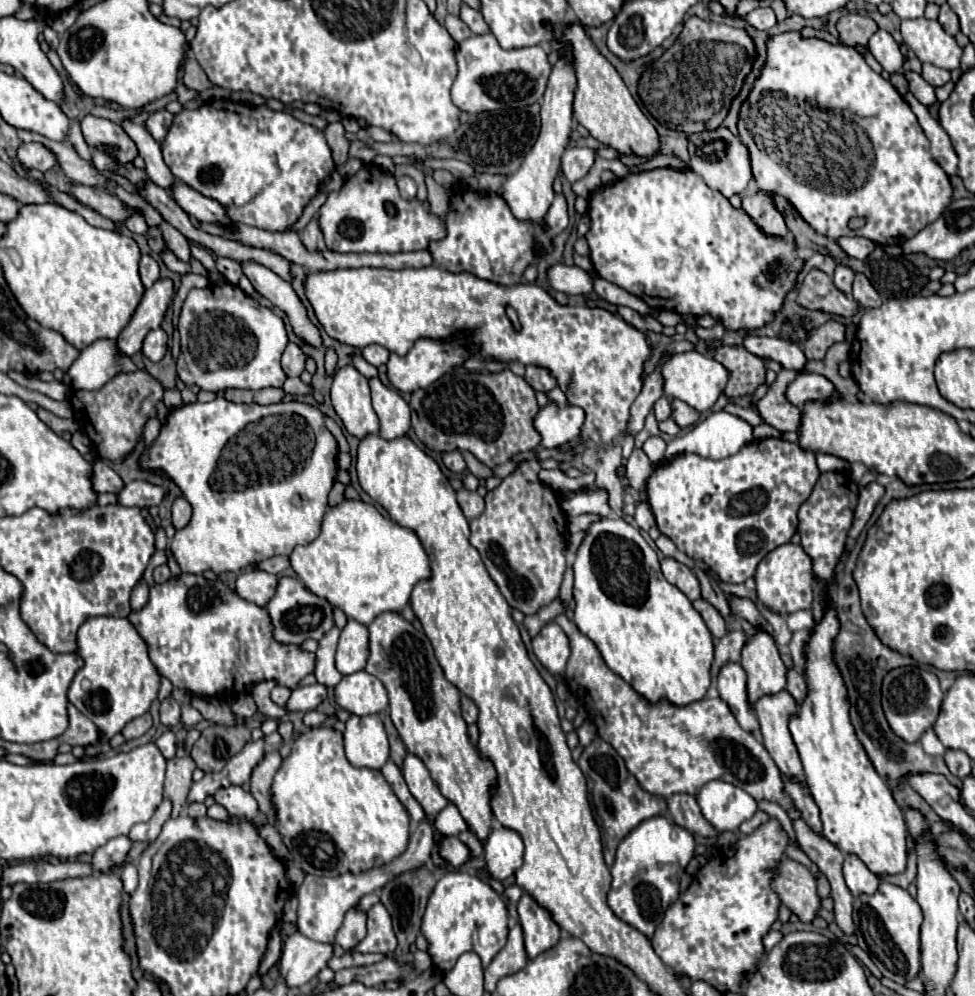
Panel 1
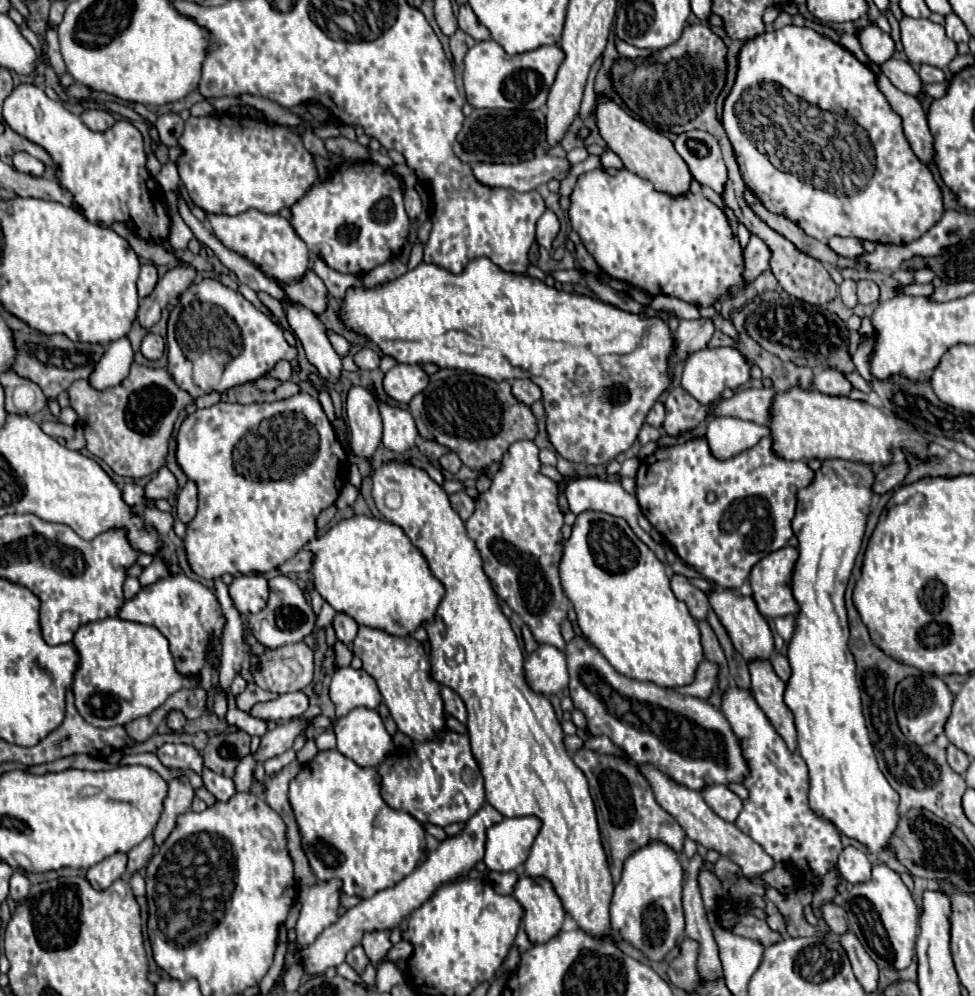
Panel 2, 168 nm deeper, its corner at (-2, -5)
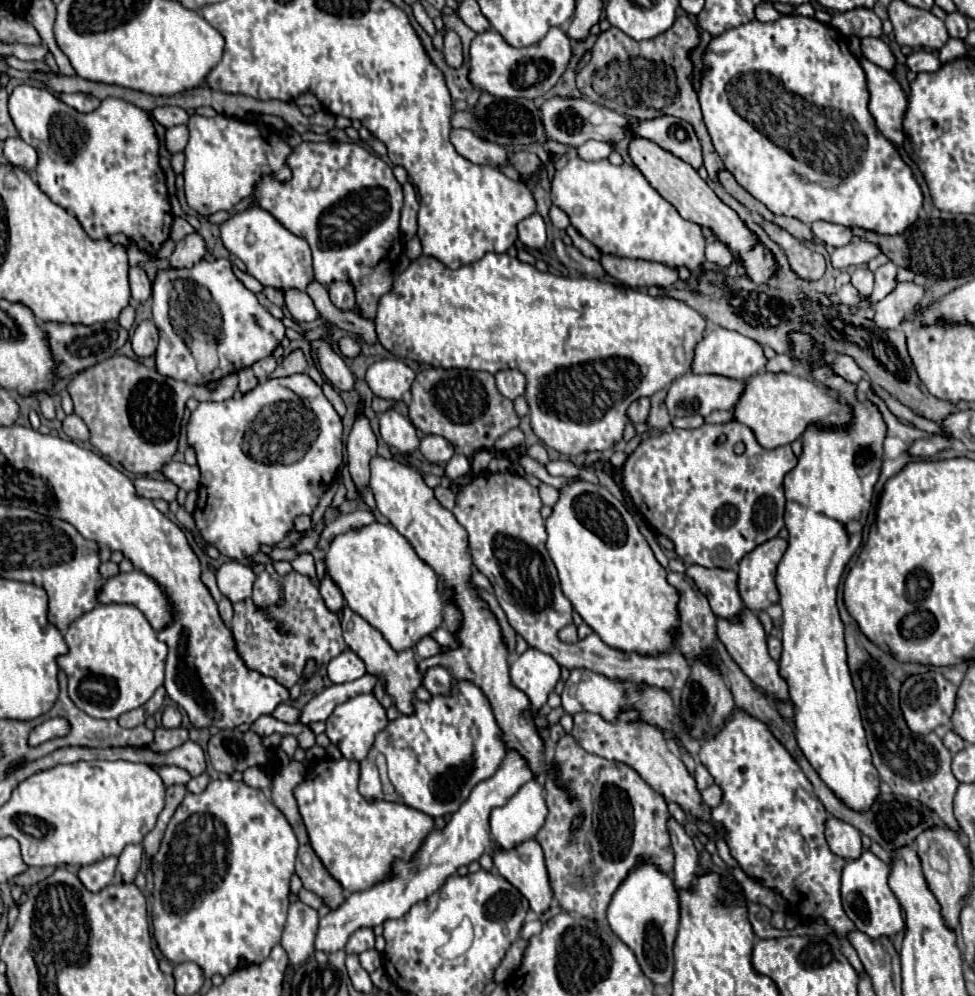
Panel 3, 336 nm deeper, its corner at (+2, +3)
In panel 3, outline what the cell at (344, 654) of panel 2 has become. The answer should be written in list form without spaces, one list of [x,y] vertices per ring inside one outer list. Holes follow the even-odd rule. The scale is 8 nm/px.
[[[294,570],[282,578],[282,604],[258,608],[252,598],[240,600],[234,604],[230,628],[248,668],[274,678],[288,690],[304,676],[308,660],[314,660],[318,666],[327,665],[346,648],[338,614],[326,608],[312,580]]]

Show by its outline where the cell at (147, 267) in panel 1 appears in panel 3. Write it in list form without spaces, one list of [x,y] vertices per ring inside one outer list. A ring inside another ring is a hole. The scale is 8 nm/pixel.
[[[138,266],[130,268],[130,290],[132,290],[134,302],[146,302],[152,294],[152,284],[150,284],[146,272]]]

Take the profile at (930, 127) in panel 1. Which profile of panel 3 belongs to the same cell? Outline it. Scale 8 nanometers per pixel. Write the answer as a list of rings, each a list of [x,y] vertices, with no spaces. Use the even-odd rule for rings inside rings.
[[[860,58],[860,66],[866,74],[866,84],[870,92],[870,102],[868,110],[882,132],[892,144],[902,144],[904,142],[904,132],[902,132],[902,118],[904,118],[904,108],[908,106],[908,98],[902,92],[900,84],[894,80],[890,72],[884,68],[872,64],[870,60]]]

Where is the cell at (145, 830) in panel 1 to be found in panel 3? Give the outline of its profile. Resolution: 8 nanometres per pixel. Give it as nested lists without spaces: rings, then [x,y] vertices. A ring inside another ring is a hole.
[[[130,844],[124,848],[124,852],[118,858],[118,866],[116,866],[116,876],[114,882],[116,884],[128,884],[134,882],[138,870],[142,864],[142,846],[140,844]]]

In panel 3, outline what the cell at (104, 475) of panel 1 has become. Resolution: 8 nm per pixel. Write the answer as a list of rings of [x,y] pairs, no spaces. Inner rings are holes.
[[[138,476],[134,486],[136,486],[136,492],[144,498],[164,498],[166,502],[172,502],[176,500],[176,494],[178,494],[176,484],[168,480],[154,480],[148,476]]]

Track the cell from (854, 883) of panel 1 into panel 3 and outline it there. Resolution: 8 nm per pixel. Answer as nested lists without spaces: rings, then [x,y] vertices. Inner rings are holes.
[[[828,816],[826,824],[824,824],[824,832],[826,832],[828,846],[834,854],[838,854],[846,860],[854,860],[856,856],[862,854],[860,832],[854,826],[850,826],[848,822]]]

